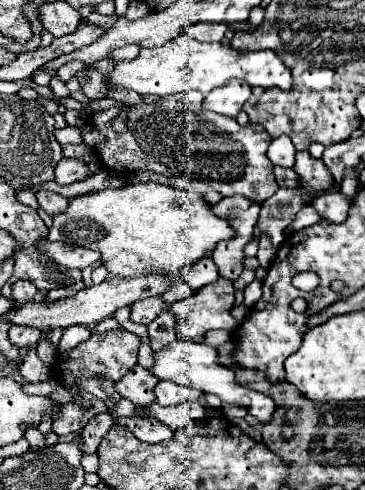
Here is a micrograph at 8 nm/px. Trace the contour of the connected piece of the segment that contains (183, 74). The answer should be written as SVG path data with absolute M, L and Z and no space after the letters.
M181 33L177 39L161 45L161 47L147 47L131 61L115 61L111 73L103 73L95 67L81 69L77 75L81 91L87 99L97 101L107 97L109 89L133 89L141 95L171 95L181 91L197 89L203 95L211 93L215 87L223 87L229 79L241 79L251 87L291 87L291 71L285 63L277 57L275 51L237 51L233 47L223 47L221 43L201 43L187 33Z

